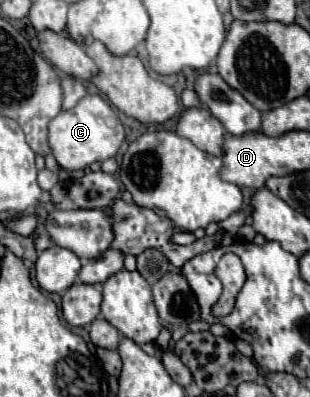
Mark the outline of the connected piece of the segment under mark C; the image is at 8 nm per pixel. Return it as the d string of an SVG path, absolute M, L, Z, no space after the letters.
M85 95L73 109L61 111L49 123L49 147L63 169L85 169L95 161L115 157L123 139L125 131L113 105L101 95Z

